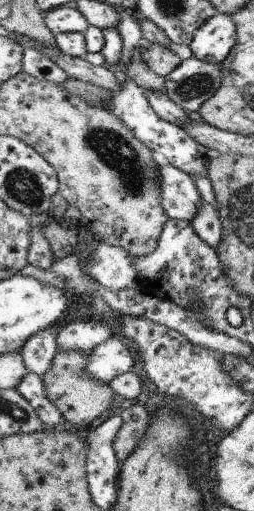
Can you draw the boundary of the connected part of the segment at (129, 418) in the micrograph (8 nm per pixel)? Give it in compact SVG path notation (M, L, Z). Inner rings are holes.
M134 403L120 413L121 426L112 441L114 455L120 463L128 457L128 454L132 453L132 449L142 439L146 427L148 427L148 415L149 413L144 410L144 407Z

